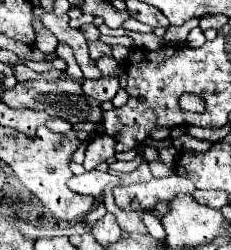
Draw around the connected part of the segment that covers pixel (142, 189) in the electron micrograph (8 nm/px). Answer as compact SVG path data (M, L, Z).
M172 174L169 178L153 178L145 184L117 186L113 190L115 204L121 210L145 212L157 206L157 202L169 202L175 194L191 194L195 186L191 180Z

